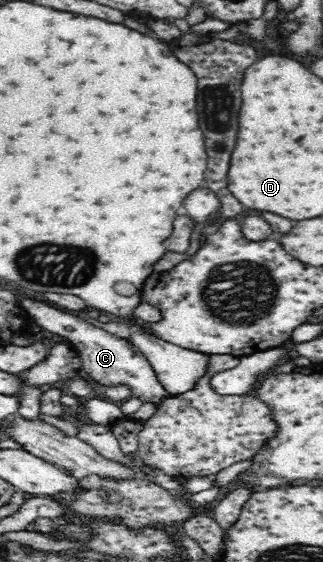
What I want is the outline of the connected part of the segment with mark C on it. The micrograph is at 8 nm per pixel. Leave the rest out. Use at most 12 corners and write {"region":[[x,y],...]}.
{"region":[[36,298],[20,305],[67,337],[101,387],[125,385],[142,403],[174,396],[130,340]]}

